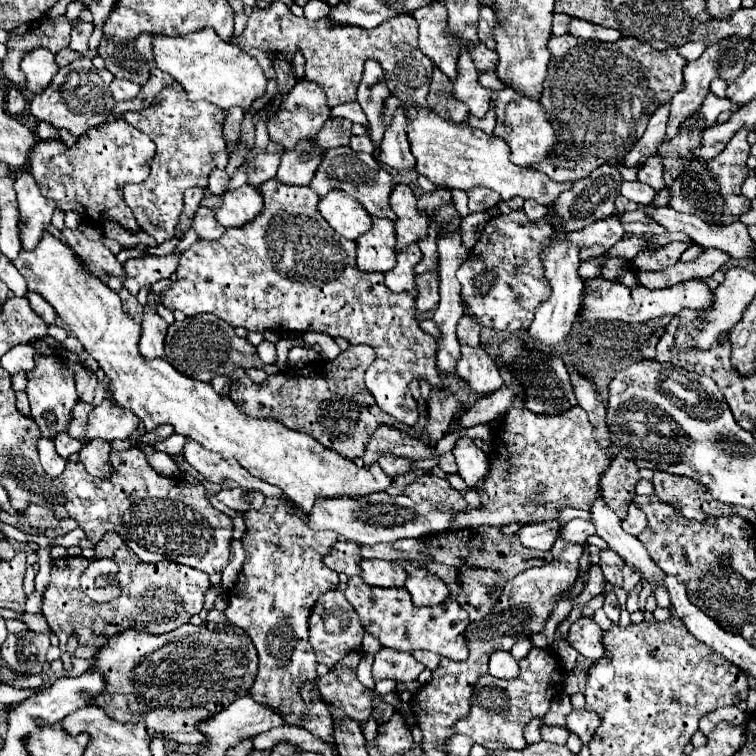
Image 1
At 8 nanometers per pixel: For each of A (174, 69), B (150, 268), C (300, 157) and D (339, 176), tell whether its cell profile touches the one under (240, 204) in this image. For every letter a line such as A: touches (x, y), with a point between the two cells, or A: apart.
A: apart
B: apart
C: apart
D: apart

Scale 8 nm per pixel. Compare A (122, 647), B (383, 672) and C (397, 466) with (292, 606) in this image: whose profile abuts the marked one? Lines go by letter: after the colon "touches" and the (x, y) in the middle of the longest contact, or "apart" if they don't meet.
A: touches (254, 647)
B: apart
C: apart

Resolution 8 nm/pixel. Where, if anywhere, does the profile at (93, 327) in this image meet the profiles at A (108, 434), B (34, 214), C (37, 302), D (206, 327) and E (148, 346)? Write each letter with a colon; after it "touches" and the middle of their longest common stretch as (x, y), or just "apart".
A: touches (119, 403)
B: touches (36, 246)
C: touches (45, 300)
D: touches (183, 373)
E: touches (138, 347)

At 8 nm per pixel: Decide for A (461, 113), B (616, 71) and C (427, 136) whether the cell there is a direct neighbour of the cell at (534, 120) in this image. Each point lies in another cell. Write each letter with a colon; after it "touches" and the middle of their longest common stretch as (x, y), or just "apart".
A: apart
B: touches (554, 131)
C: touches (510, 152)

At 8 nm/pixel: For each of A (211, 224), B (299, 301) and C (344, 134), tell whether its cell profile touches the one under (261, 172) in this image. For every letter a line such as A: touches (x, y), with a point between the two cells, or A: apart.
A: apart
B: touches (264, 182)
C: apart

